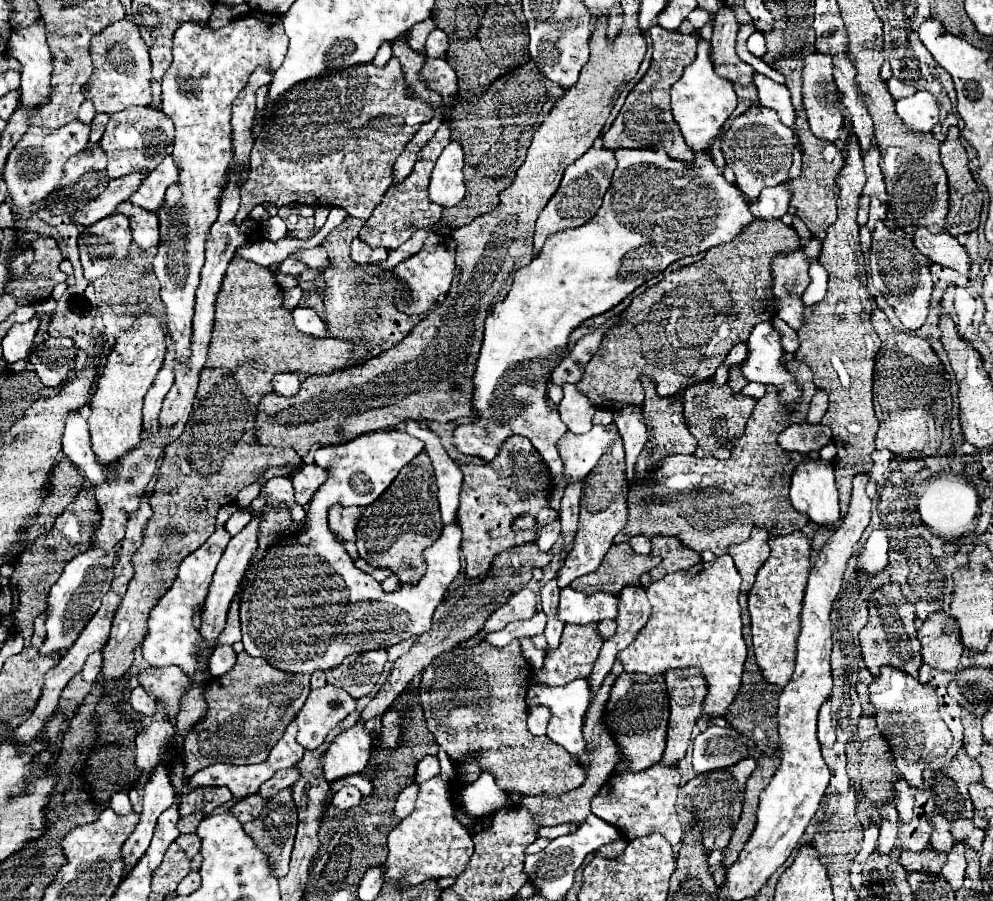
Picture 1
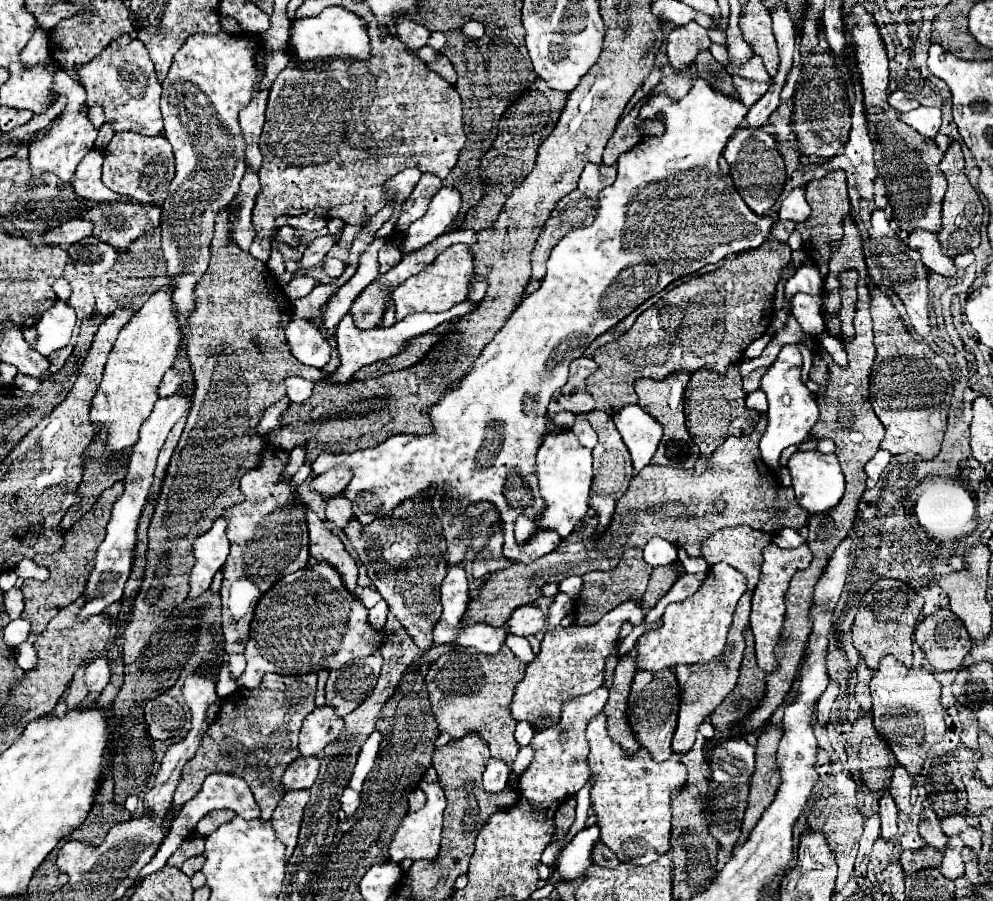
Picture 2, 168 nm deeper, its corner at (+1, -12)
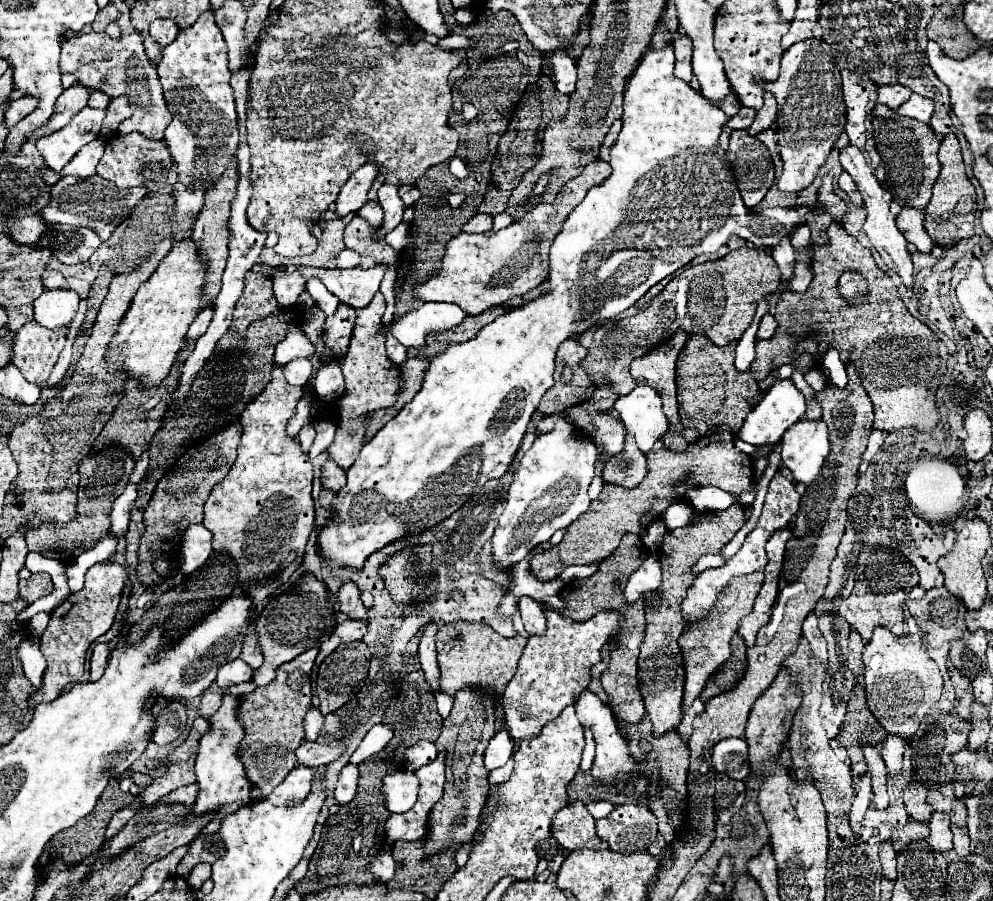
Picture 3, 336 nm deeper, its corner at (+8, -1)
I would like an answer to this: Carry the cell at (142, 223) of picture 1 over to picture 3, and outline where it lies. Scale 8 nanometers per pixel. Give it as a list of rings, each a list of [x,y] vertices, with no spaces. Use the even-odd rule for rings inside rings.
[[[101,175],[61,177],[51,187],[51,201],[41,209],[41,219],[47,225],[65,223],[65,225],[75,225],[75,227],[91,227],[103,241],[107,241],[113,229],[117,227],[117,223],[129,217],[129,213],[133,211],[137,201],[145,197],[145,193],[147,193],[145,187],[135,187],[135,189],[117,193],[113,189],[113,183],[107,183],[107,179],[103,179]]]

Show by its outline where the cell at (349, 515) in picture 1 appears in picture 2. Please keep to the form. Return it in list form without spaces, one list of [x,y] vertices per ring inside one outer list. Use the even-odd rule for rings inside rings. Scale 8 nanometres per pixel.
[[[338,494],[338,496],[328,500],[328,504],[326,504],[326,518],[332,524],[336,524],[338,528],[346,528],[346,524],[352,520],[352,516],[354,516],[352,514],[352,504],[342,494]]]

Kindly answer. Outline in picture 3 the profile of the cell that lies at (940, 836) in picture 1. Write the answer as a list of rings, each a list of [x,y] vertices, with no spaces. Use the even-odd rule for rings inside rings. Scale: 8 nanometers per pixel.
[[[919,781],[907,783],[905,793],[903,793],[903,799],[905,799],[905,807],[907,807],[909,817],[915,819],[915,821],[921,821],[921,823],[929,823],[931,811],[933,811],[931,805],[927,805],[925,795],[927,795],[927,789]]]

